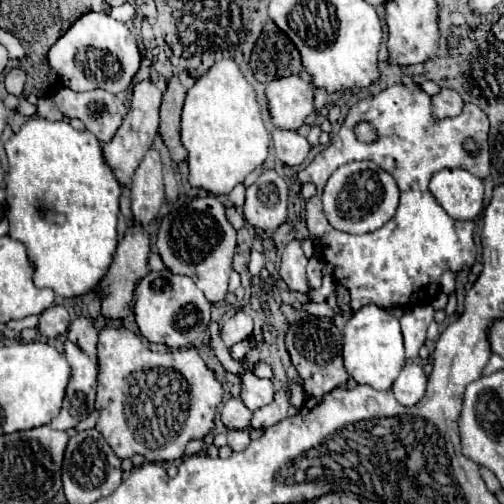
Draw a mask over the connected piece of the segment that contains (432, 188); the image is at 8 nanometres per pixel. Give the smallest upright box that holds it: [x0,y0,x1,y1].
[428,169,484,219]

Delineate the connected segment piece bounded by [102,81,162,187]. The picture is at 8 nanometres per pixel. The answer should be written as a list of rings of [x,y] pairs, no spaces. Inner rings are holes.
[[[142,81],[134,87],[134,93],[130,97],[128,103],[128,115],[124,117],[122,127],[116,131],[116,135],[112,137],[112,141],[102,145],[102,153],[104,153],[104,161],[106,165],[112,169],[114,177],[118,179],[118,183],[122,187],[130,187],[132,185],[132,177],[134,171],[140,163],[140,159],[144,157],[144,153],[152,147],[152,139],[158,135],[158,119],[160,119],[160,99],[162,99],[162,91],[152,83],[152,81]]]

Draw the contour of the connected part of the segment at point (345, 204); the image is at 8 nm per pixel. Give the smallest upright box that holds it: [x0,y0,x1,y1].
[322,161,400,235]

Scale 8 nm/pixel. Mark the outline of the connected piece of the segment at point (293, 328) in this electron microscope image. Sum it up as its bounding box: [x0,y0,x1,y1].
[286,317,348,399]

